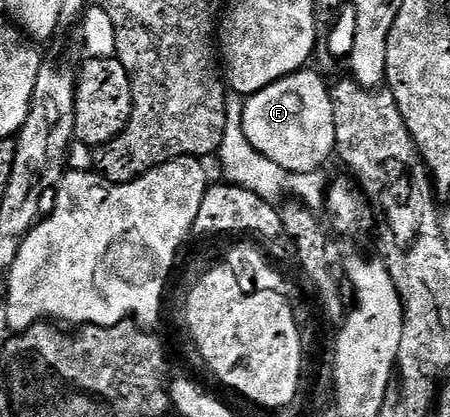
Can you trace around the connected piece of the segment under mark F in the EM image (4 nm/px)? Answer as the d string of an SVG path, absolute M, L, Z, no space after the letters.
M302 68L295 74L289 74L277 82L272 82L258 94L248 95L244 99L242 128L251 148L258 154L267 156L267 160L279 164L279 168L290 170L292 174L306 174L321 170L324 167L324 162L329 157L332 159L337 149L333 96L330 87L328 85L325 87L325 82L326 79L315 70Z

